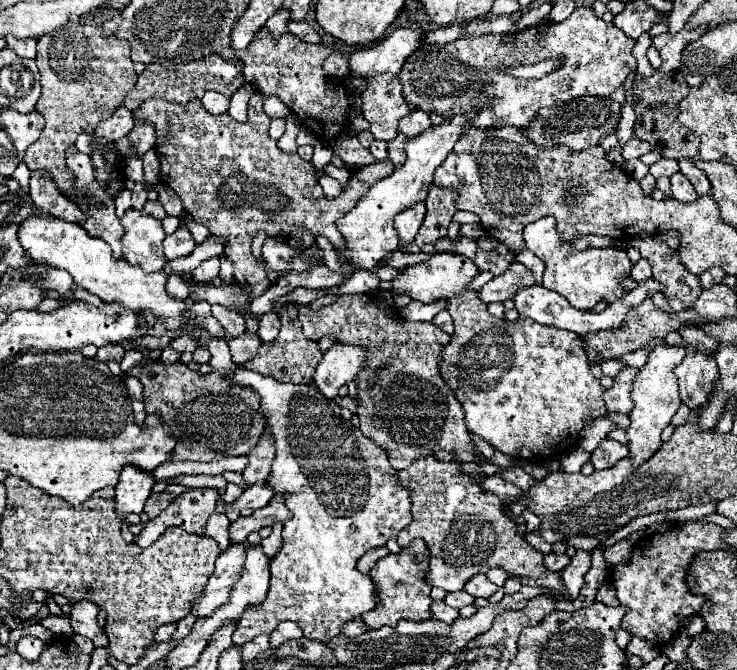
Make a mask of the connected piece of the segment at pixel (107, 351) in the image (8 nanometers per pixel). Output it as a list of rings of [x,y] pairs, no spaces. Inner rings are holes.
[[[106,344],[106,346],[98,348],[98,354],[96,354],[94,358],[100,360],[100,362],[108,362],[108,360],[120,362],[122,356],[124,356],[124,352],[126,352],[126,350],[124,350],[120,344]]]

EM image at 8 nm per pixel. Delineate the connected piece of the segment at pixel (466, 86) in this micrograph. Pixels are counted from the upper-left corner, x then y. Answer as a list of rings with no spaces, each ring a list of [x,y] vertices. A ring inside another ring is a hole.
[[[580,6],[566,20],[550,22],[548,30],[544,26],[530,26],[516,34],[484,34],[472,38],[458,38],[442,48],[438,48],[436,44],[424,44],[414,52],[414,56],[410,56],[404,62],[398,78],[404,88],[402,90],[404,100],[414,108],[424,110],[426,114],[436,112],[444,120],[452,120],[458,114],[474,112],[474,116],[470,118],[472,128],[484,130],[494,126],[496,120],[508,120],[508,118],[510,124],[518,128],[528,128],[542,108],[556,106],[578,96],[610,96],[618,86],[622,86],[626,76],[634,70],[634,56],[632,56],[634,44],[636,44],[634,38],[626,36],[614,24],[602,22],[592,8]],[[552,58],[558,58],[562,64],[542,78],[514,78],[508,74],[512,68],[524,64],[536,64]]]

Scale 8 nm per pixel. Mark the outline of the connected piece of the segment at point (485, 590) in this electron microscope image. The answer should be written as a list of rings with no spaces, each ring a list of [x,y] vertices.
[[[476,574],[476,576],[472,576],[472,578],[466,582],[464,590],[466,590],[468,594],[472,594],[472,596],[490,598],[490,596],[498,590],[498,586],[496,586],[494,582],[490,582],[490,580],[486,578],[486,574]]]

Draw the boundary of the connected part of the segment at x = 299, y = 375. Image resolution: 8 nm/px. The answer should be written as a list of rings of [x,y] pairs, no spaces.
[[[282,308],[280,310],[280,322],[282,322],[282,328],[280,328],[276,340],[270,344],[262,344],[258,354],[246,364],[246,368],[254,370],[258,374],[264,374],[264,376],[274,376],[276,380],[282,380],[282,382],[296,382],[296,384],[312,382],[314,370],[316,370],[318,362],[322,360],[322,350],[320,350],[318,342],[308,340],[302,334],[296,308],[290,308],[290,310]]]

